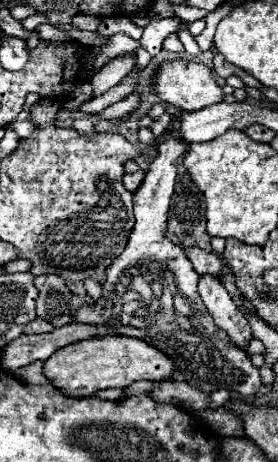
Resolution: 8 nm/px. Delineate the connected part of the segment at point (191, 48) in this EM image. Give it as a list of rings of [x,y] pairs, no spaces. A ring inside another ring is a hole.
[[[185,30],[177,32],[177,36],[179,36],[181,44],[185,46],[185,52],[187,52],[187,54],[193,54],[193,56],[197,56],[197,54],[201,52],[201,50],[199,50],[199,46],[197,46],[197,42],[195,42],[195,38],[189,38],[189,34],[187,34]]]

